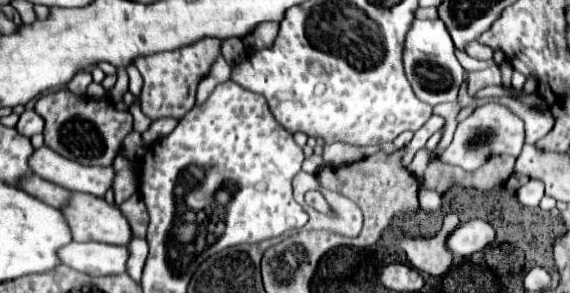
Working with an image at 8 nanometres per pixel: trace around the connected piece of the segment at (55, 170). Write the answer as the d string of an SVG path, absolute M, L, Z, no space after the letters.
M38 148L28 160L28 166L40 178L54 182L66 190L78 190L92 196L104 196L114 182L114 166L82 166L64 156L58 156L50 148Z

